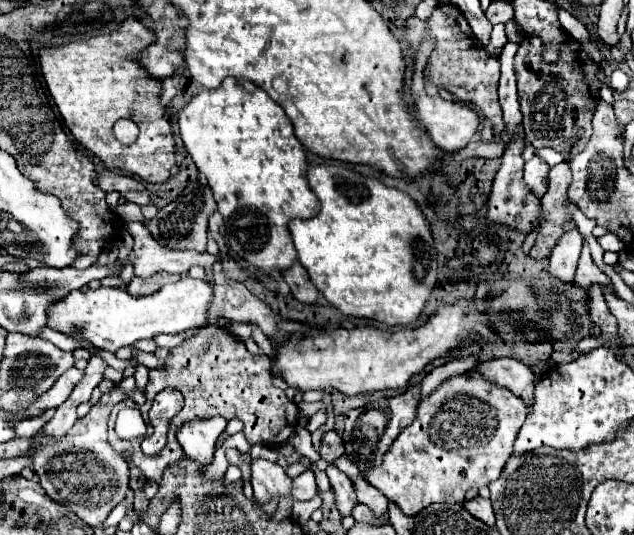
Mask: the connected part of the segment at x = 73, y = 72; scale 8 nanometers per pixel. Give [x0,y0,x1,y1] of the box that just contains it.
[39,18,177,184]

